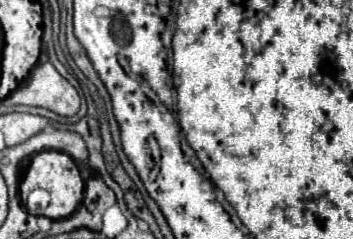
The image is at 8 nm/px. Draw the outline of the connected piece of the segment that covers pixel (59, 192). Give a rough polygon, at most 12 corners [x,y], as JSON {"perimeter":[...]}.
{"perimeter":[[59,151],[33,157],[19,185],[25,203],[33,189],[51,195],[43,215],[69,217],[83,199],[73,159]]}

